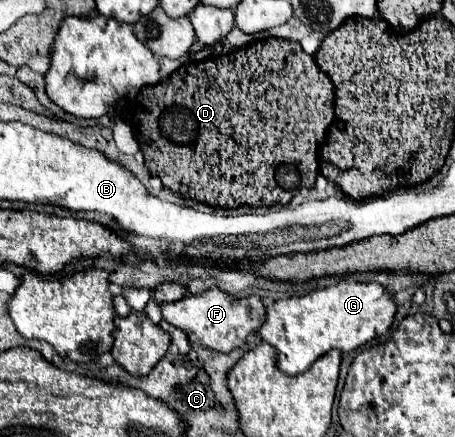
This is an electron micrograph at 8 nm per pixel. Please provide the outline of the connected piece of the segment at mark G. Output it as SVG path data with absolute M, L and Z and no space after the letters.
M339 282L313 290L305 296L291 296L267 308L267 322L259 328L263 342L277 348L279 368L287 374L305 372L317 358L337 348L351 352L369 340L385 334L393 324L397 304L393 294L377 282Z

